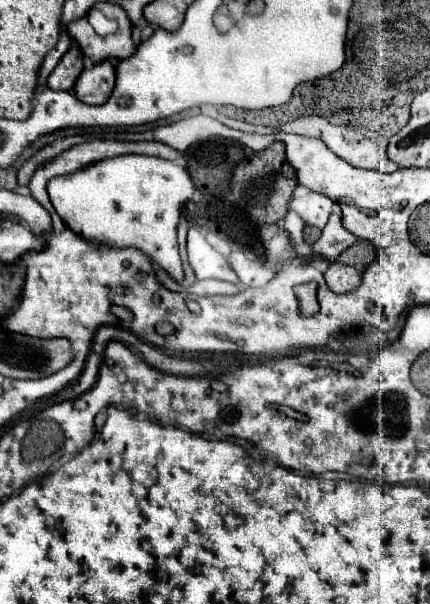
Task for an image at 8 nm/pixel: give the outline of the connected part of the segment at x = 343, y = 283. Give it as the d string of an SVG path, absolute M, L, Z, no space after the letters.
M331 263L325 271L325 281L329 285L329 289L337 295L349 293L353 289L357 289L361 285L361 275L355 267L351 265L343 265L343 263Z

